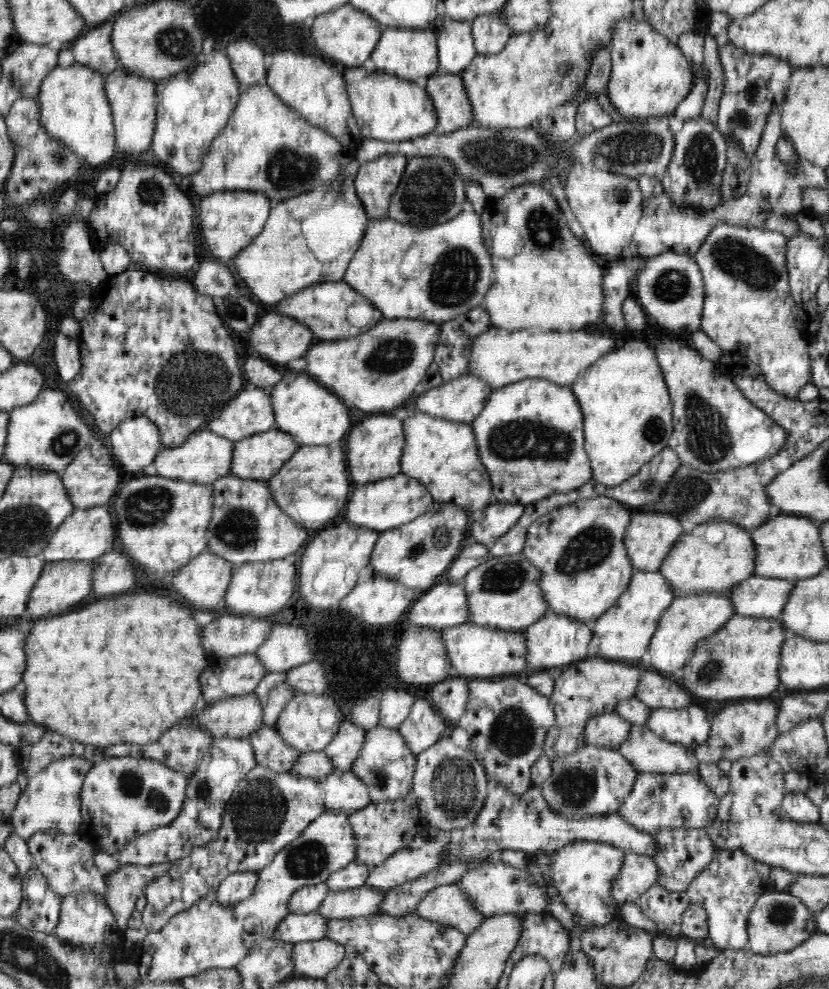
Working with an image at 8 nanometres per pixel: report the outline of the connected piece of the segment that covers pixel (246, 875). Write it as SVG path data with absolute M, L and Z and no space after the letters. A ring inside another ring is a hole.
M248 871L230 874L215 888L214 894L220 905L238 904L252 896L256 884L259 882L259 872Z

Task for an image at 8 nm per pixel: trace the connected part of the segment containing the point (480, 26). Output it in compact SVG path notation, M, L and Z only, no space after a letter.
M502 13L477 16L471 25L478 55L492 56L499 53L513 34Z

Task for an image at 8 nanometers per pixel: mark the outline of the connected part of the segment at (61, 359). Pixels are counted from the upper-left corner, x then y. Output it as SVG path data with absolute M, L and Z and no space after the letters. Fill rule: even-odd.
M59 331L54 344L54 356L60 378L68 383L76 378L82 368L79 339Z

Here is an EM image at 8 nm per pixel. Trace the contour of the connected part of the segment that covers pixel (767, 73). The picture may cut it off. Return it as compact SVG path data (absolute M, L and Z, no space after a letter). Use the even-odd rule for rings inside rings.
M718 38L718 55L724 69L724 86L719 103L717 130L726 144L737 140L741 152L752 160L754 152L758 150L768 114L772 114L774 110L780 110L782 101L786 98L794 68L788 61L778 56L768 53L752 55L745 52L726 38Z

